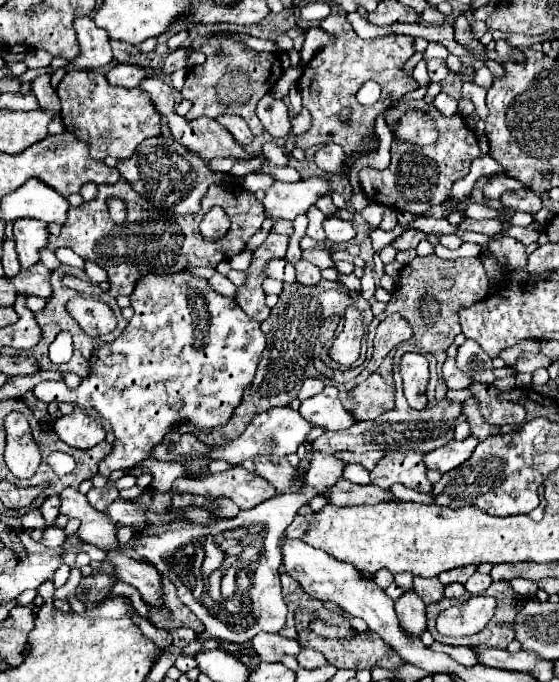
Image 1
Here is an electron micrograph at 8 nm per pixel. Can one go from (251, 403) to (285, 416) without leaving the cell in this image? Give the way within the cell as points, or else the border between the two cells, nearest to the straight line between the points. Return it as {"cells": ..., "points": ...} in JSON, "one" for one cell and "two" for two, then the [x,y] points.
{"cells":"two","points":[[234,439],[239,438],[244,433],[246,426],[252,421],[252,418],[256,417],[256,414],[275,407],[290,405]]}

